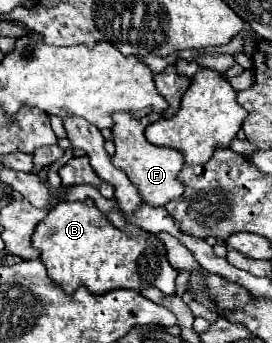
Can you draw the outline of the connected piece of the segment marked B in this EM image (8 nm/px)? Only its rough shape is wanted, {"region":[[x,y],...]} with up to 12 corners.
{"region":[[92,200],[36,226],[48,276],[74,294],[154,286],[178,272],[152,236],[128,238]]}

